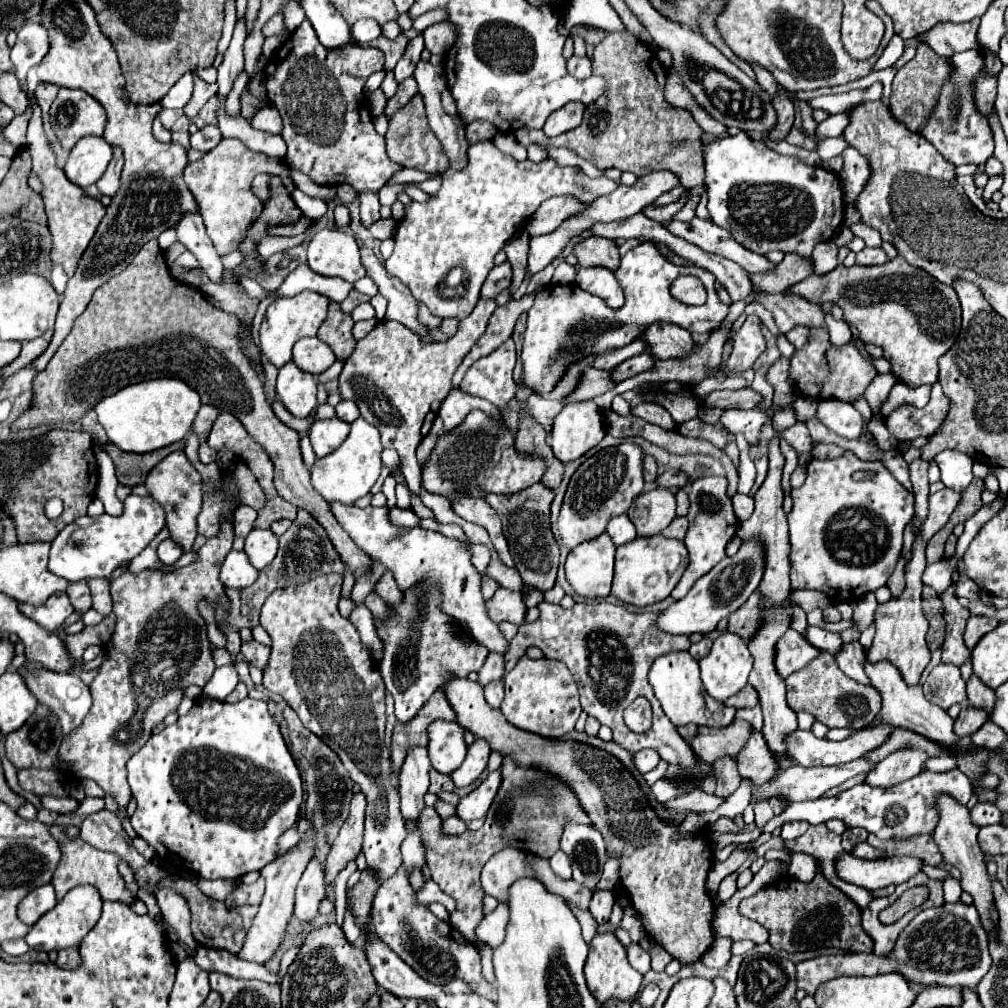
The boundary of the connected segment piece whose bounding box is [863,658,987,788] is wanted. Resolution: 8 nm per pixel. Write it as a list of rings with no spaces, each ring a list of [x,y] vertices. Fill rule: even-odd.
[[[865,658],[863,662],[865,666],[865,674],[869,676],[871,680],[871,686],[881,694],[883,698],[883,706],[879,710],[879,716],[873,720],[873,724],[869,724],[869,728],[877,726],[877,724],[889,724],[889,726],[895,726],[895,728],[904,728],[911,730],[911,732],[917,732],[921,736],[927,736],[939,744],[943,744],[945,748],[953,748],[957,752],[957,764],[959,764],[959,770],[965,772],[973,786],[977,788],[977,778],[985,772],[985,762],[987,762],[987,752],[979,752],[975,756],[967,754],[967,748],[971,746],[971,740],[969,738],[957,738],[953,734],[953,718],[943,710],[943,708],[937,708],[935,704],[929,704],[921,692],[921,686],[909,686],[905,684],[901,672],[889,662],[889,660],[881,660],[881,662],[869,662]]]

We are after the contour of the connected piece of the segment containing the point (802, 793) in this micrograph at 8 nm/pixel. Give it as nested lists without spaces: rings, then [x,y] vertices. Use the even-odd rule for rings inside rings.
[[[853,760],[849,764],[841,764],[841,766],[831,766],[831,768],[823,768],[823,766],[815,766],[815,768],[803,768],[803,766],[791,766],[785,772],[779,772],[777,776],[773,776],[771,780],[767,780],[765,784],[755,784],[751,782],[751,802],[745,809],[742,816],[746,825],[754,822],[755,806],[761,800],[771,800],[773,792],[785,792],[785,796],[789,796],[789,802],[803,802],[803,800],[817,800],[819,796],[823,796],[827,790],[843,784],[845,780],[857,776],[859,772],[869,772],[871,768],[875,768],[873,764],[869,764],[867,760]]]

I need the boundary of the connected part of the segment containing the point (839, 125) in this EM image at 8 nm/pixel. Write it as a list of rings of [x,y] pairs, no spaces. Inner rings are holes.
[[[845,112],[833,114],[833,116],[829,116],[825,122],[819,124],[817,136],[819,136],[819,140],[821,140],[821,138],[827,138],[827,136],[841,136],[843,130],[847,128],[847,124],[849,124],[849,114],[845,114]]]

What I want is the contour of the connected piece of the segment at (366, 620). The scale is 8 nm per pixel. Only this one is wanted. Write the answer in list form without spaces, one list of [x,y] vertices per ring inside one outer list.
[[[359,604],[359,606],[351,612],[349,620],[351,620],[353,626],[357,628],[357,632],[359,632],[359,636],[361,636],[361,644],[365,644],[369,656],[371,656],[375,662],[379,662],[381,656],[383,656],[383,652],[381,652],[381,640],[379,640],[379,636],[377,636],[377,632],[375,632],[373,614],[369,612],[369,608],[367,608],[365,604]]]

